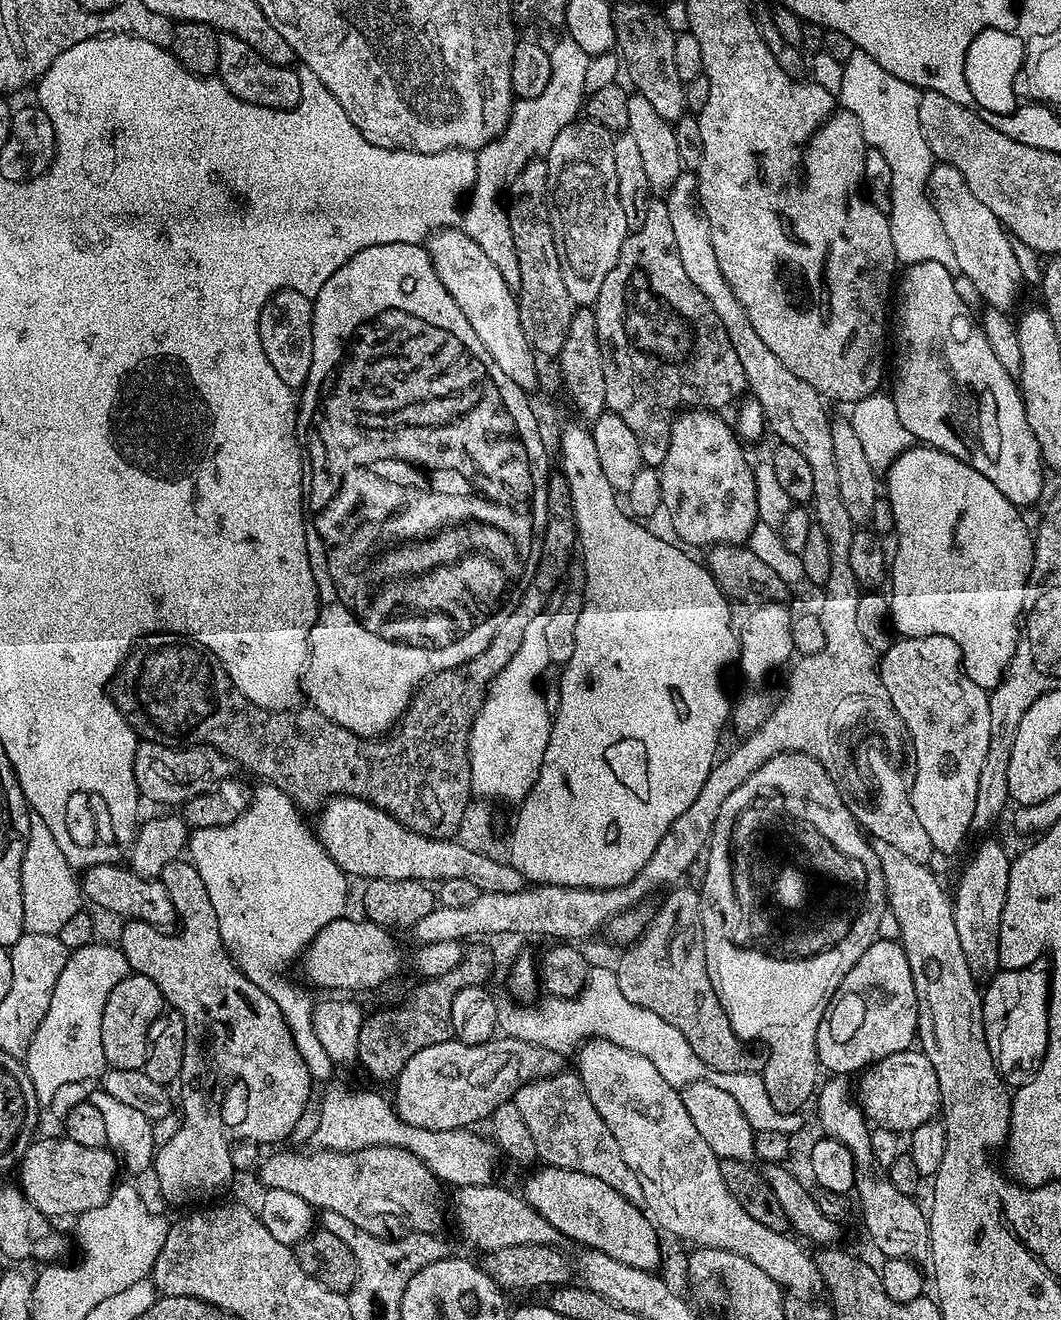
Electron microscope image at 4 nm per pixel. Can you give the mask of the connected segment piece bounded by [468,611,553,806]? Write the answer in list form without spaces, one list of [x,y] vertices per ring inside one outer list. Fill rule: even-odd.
[[[548,612],[538,614],[538,618],[526,626],[526,634],[522,646],[518,646],[518,654],[506,662],[506,666],[492,679],[488,694],[480,713],[472,719],[472,729],[468,735],[468,756],[472,769],[478,769],[478,792],[485,801],[509,800],[513,806],[519,805],[530,794],[534,782],[538,778],[538,770],[542,770],[542,754],[544,746],[550,742],[553,713],[540,716],[540,704],[544,700],[541,692],[541,676],[545,665],[549,663],[546,650],[546,626],[550,623]]]

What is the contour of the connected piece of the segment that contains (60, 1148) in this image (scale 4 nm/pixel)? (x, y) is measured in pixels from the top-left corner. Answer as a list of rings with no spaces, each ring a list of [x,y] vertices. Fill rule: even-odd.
[[[37,1139],[28,1147],[18,1165],[20,1191],[24,1193],[28,1201],[38,1206],[49,1218],[57,1218],[56,1216],[72,1218],[82,1212],[103,1209],[117,1183],[117,1153],[107,1147],[78,1146],[78,1142],[73,1140],[59,1139]]]

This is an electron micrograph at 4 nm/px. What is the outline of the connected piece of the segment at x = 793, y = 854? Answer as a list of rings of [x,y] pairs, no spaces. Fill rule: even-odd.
[[[783,752],[758,766],[758,770],[754,770],[754,774],[750,774],[750,778],[746,778],[746,782],[742,782],[742,786],[738,786],[726,802],[722,802],[718,822],[714,822],[714,830],[708,840],[706,860],[707,856],[704,885],[699,885],[698,891],[706,966],[714,994],[718,994],[718,1002],[722,1002],[722,1010],[726,1010],[726,1018],[730,1018],[730,1026],[737,1036],[745,1042],[759,1042],[766,1046],[768,1061],[762,1075],[770,1102],[774,1102],[779,1112],[800,1112],[807,1098],[817,1091],[822,1076],[816,1053],[818,1026],[838,986],[842,986],[842,978],[854,970],[858,958],[862,958],[876,937],[881,935],[880,923],[884,916],[886,920],[888,895],[884,889],[884,871],[878,862],[878,854],[874,854],[869,837],[862,831],[854,814],[850,814],[846,802],[842,802],[842,794],[838,794],[830,774],[826,774],[822,765],[801,752]],[[822,844],[826,844],[826,852],[822,850]],[[828,844],[840,852],[842,858],[860,859],[860,884],[854,884],[854,880],[842,880],[840,876],[824,870],[828,868]],[[754,866],[758,866],[758,876],[764,876],[762,880],[766,890],[762,900],[756,902],[758,914],[744,918],[744,906],[738,900],[738,880],[748,880]],[[786,872],[796,872],[802,880],[802,898],[796,904],[786,904],[780,896],[780,882]],[[806,886],[814,888],[814,898],[806,898]],[[788,906],[798,906],[800,910],[794,912],[788,910]],[[826,926],[832,926],[840,938],[810,952],[798,952],[792,946],[794,932],[800,932],[800,936],[812,934],[816,938],[820,932],[824,934]]]

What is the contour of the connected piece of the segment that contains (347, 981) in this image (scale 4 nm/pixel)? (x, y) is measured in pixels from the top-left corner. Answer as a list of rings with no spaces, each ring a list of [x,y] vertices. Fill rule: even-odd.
[[[343,916],[330,922],[329,926],[324,926],[304,950],[300,963],[302,962],[309,985],[314,984],[316,987],[326,990],[366,990],[378,987],[399,970],[400,954],[391,938],[393,935],[372,921],[361,920],[362,922],[360,922],[349,918]]]

